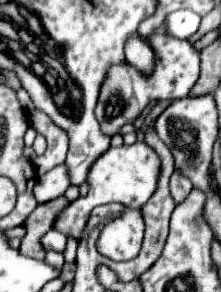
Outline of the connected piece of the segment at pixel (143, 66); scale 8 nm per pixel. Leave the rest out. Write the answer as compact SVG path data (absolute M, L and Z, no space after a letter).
M131 37L125 45L125 51L127 51L127 61L131 65L135 65L141 73L151 73L155 65L153 65L153 49L149 49L149 45L139 41L139 37Z

